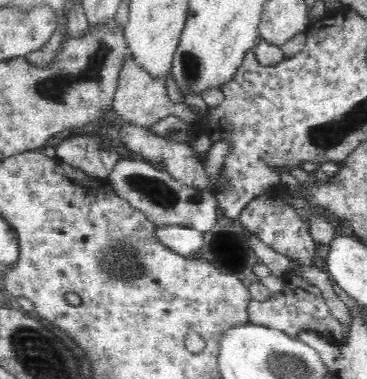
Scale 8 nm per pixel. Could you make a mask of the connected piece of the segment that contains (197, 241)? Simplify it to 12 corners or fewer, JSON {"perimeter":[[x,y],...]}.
{"perimeter":[[162,226],[156,237],[183,256],[203,248],[203,234],[192,227]]}

